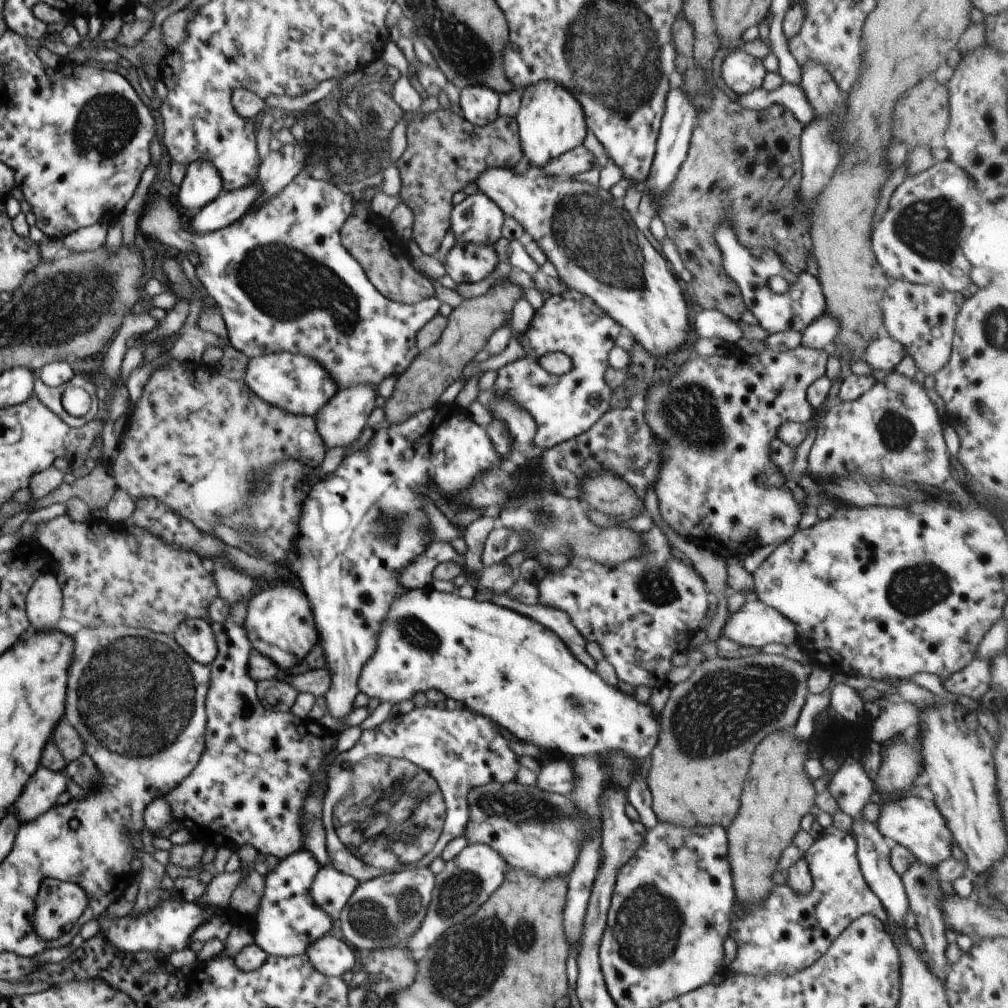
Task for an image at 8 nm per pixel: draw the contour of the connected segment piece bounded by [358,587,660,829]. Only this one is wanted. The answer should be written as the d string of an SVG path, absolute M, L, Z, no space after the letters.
M431 587L424 589L408 589L400 598L394 598L394 602L390 604L390 612L386 614L386 618L382 620L382 626L378 630L378 642L376 652L372 654L372 658L364 664L362 674L358 678L358 688L364 692L368 698L378 698L380 702L392 702L393 705L399 702L410 700L416 692L425 694L427 690L438 690L447 696L447 698L460 701L464 707L470 708L472 712L478 712L486 718L490 718L492 722L509 730L518 740L533 744L544 752L558 757L575 757L584 755L587 757L596 757L600 753L606 751L620 751L630 755L638 764L640 770L636 770L629 788L626 789L627 802L632 805L639 814L639 822L647 829L653 829L660 821L657 819L656 813L653 811L653 796L647 785L645 771L641 769L641 763L651 754L652 749L658 742L658 724L660 718L656 720L657 714L654 709L647 703L640 703L634 694L628 694L620 691L618 687L606 683L596 671L590 670L584 663L581 663L568 647L562 642L562 639L549 628L542 626L538 621L532 620L523 614L517 613L515 610L494 604L492 601L484 601L478 598L468 599L461 597L457 592L440 592Z

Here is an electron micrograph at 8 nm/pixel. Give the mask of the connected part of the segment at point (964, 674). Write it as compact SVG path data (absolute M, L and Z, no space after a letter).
M974 658L968 666L942 682L943 687L956 696L968 696L982 706L980 702L991 688L991 664L992 662Z

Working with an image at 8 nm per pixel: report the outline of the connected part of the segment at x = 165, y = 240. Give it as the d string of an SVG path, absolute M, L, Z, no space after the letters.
M314 153L307 161L304 169L302 169L290 184L287 184L280 193L274 195L269 201L263 205L258 205L257 209L250 209L239 221L230 223L228 226L209 233L192 233L186 228L186 218L180 210L176 210L167 198L160 195L154 195L148 199L148 195L143 204L143 209L138 220L138 229L146 238L158 240L164 245L174 246L177 248L178 255L190 254L192 251L199 254L200 262L195 270L196 278L199 278L203 288L207 294L214 300L216 306L219 307L222 318L227 326L228 340L237 351L243 352L248 358L262 357L263 355L271 355L272 353L291 353L292 355L304 355L309 359L313 359L316 363L323 366L324 370L335 380L337 387L340 389L349 389L356 385L370 385L377 387L384 378L390 378L394 375L396 378L412 364L412 361L419 355L419 348L416 344L417 332L435 315L438 315L441 301L437 297L430 297L420 301L415 305L407 305L398 301L390 300L380 294L372 283L368 280L364 269L360 263L347 251L347 247L341 241L341 228L346 219L351 215L353 207L353 194L344 193L340 188L336 187L327 180L314 180L309 173L316 160Z

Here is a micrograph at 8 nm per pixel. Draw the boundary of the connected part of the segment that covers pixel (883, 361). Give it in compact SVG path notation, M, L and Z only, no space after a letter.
M885 332L880 333L866 348L863 360L878 370L894 371L907 355L905 346Z

